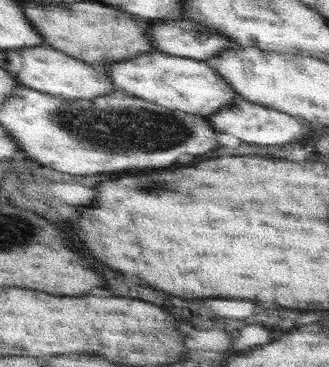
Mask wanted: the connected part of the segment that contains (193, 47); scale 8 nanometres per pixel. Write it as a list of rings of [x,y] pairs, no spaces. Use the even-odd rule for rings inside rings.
[[[188,18],[151,21],[146,35],[150,37],[152,50],[203,61],[238,47],[218,30]]]

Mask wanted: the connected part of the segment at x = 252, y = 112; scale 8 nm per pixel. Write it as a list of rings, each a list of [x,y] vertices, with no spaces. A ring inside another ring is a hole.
[[[244,99],[206,118],[210,120],[210,125],[218,126],[218,130],[232,134],[236,138],[242,138],[244,142],[250,142],[250,144],[294,144],[310,136],[310,128],[300,120],[296,120],[293,115]]]

